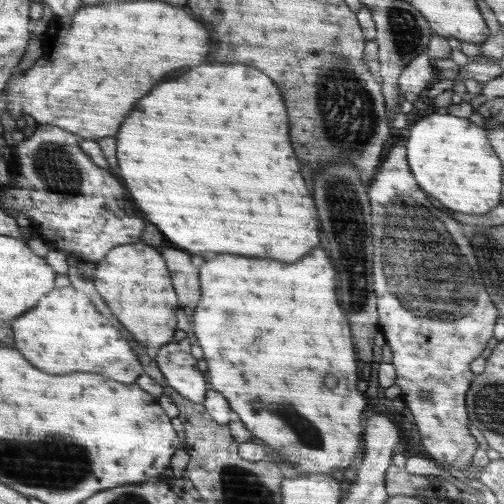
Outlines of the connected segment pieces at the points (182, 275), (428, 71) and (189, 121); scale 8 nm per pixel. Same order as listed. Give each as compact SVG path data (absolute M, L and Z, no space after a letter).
M166 248L164 258L168 260L168 266L172 268L172 276L176 280L176 290L180 292L182 304L192 304L202 298L200 290L200 270L194 266L192 256L184 250Z
M424 52L402 69L398 84L402 92L414 92L418 95L423 90L428 90L436 80L433 60Z
M206 62L204 66L192 68L184 76L176 76L176 80L168 80L158 88L160 92L150 92L132 112L124 128L118 136L118 158L120 168L124 168L124 182L128 184L134 200L138 206L152 218L150 222L156 224L172 242L180 248L190 250L194 254L200 252L230 252L242 256L268 256L276 260L296 262L304 254L308 254L320 240L318 236L318 220L312 196L304 186L304 178L300 174L300 164L294 156L294 148L290 144L288 134L288 114L280 94L280 88L260 70L246 66L246 64L220 64L220 62Z

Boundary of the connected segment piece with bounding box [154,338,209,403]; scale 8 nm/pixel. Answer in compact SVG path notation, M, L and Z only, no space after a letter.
M190 338L173 341L154 352L159 368L167 382L180 394L197 403L208 398L208 374L198 368L198 360L192 355Z

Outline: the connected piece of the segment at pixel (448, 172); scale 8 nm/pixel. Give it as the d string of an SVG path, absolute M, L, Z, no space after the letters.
M449 112L430 113L412 125L406 148L408 164L412 164L420 188L440 200L446 208L482 215L500 204L502 164L486 138L486 130L472 124L468 118L458 118Z

